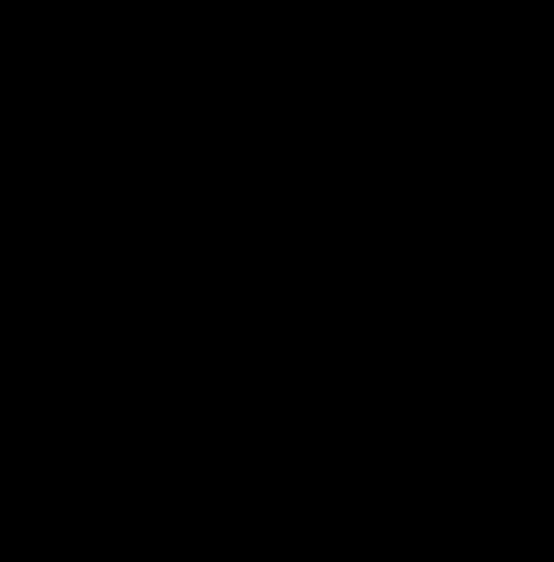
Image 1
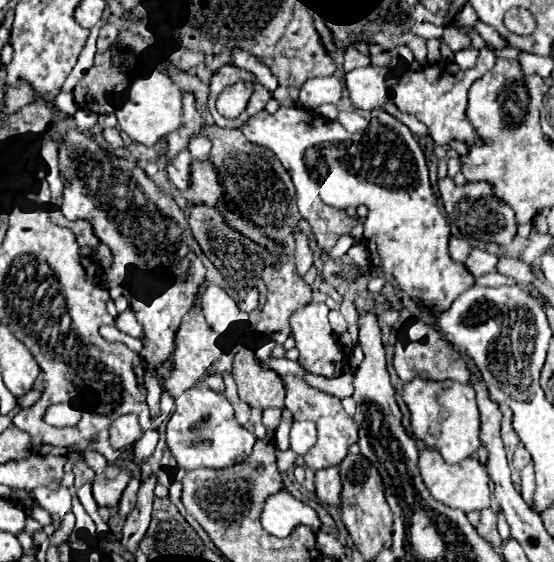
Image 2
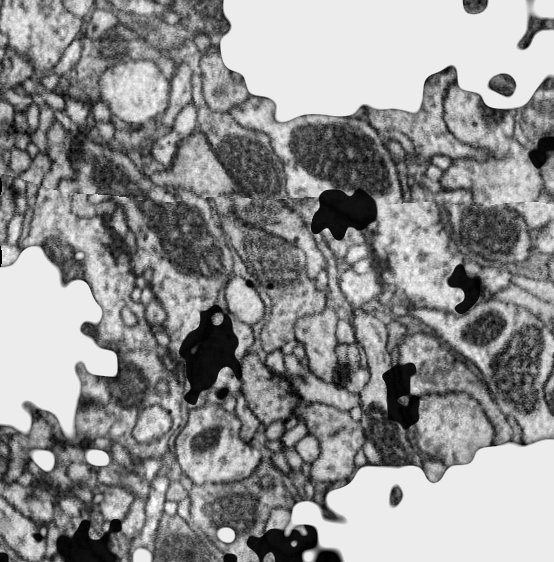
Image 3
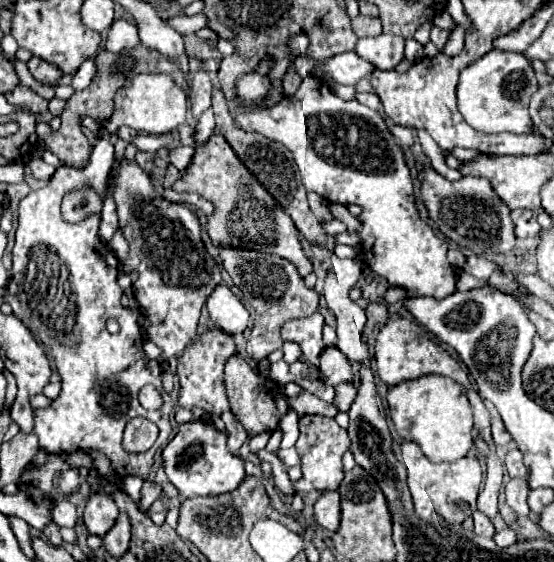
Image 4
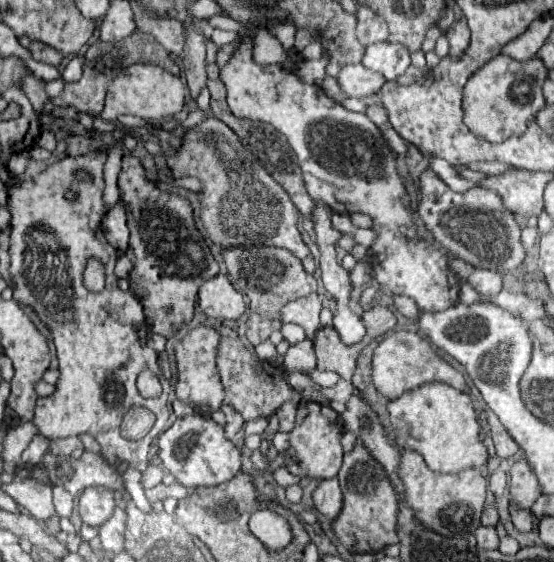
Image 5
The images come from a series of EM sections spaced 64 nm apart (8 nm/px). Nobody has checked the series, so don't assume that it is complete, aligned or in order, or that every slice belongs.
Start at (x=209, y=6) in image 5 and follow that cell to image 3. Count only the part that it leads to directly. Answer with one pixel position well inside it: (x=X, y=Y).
(x=140, y=7)

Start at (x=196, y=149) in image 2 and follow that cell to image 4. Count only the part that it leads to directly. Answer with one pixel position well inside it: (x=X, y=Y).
(x=206, y=126)

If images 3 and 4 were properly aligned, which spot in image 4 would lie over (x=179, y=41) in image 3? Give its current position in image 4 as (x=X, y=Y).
(x=199, y=55)

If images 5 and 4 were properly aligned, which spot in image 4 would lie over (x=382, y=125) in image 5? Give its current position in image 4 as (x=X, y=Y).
(x=379, y=113)

